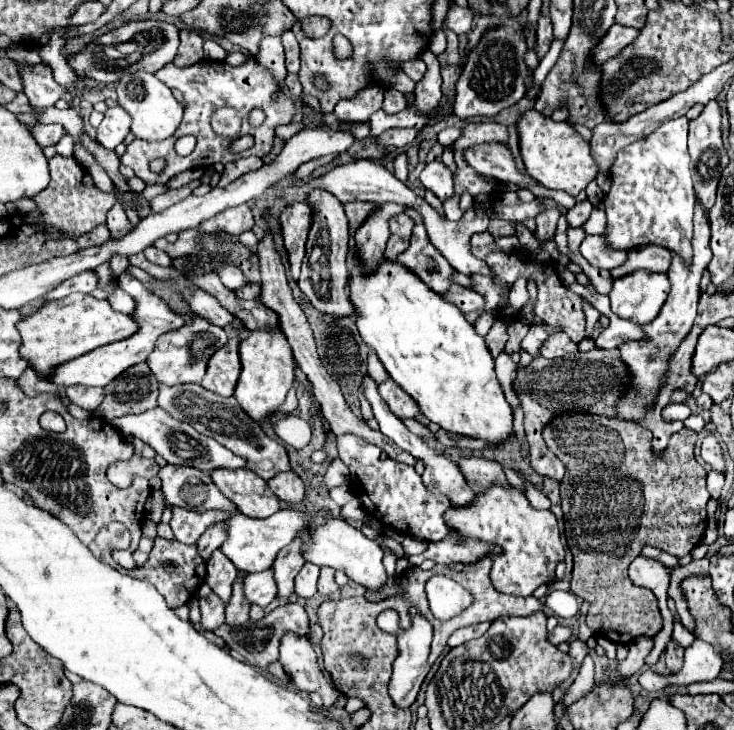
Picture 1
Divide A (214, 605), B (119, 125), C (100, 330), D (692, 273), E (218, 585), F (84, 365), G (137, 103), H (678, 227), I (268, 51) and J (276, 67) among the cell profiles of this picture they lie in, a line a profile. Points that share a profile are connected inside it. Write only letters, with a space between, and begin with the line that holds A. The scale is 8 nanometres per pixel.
A
B
C
D
E
F
G
H
I J

